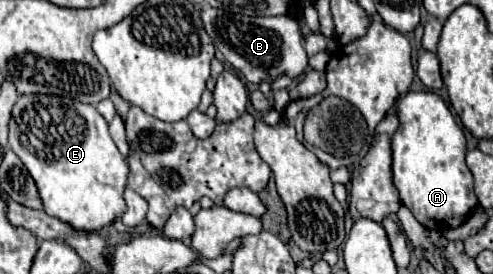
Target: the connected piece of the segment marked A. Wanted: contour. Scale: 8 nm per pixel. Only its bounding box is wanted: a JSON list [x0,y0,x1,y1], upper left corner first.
[393,91,477,229]

